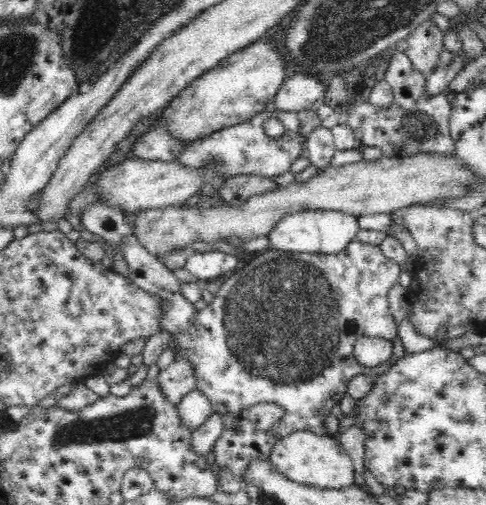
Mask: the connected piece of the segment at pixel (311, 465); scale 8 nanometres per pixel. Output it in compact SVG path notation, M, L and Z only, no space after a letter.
M294 430L286 437L278 438L269 455L270 465L289 481L313 485L322 489L342 489L354 485L355 463L346 453L338 437L312 433L310 430Z

